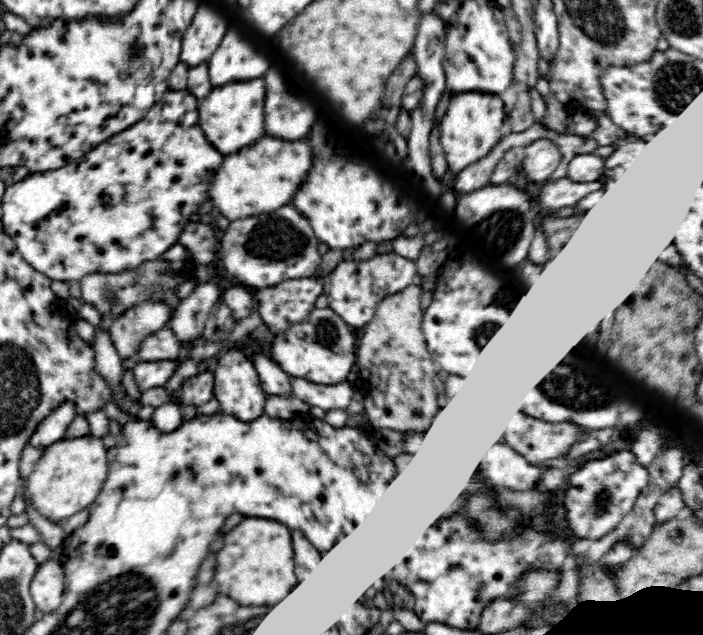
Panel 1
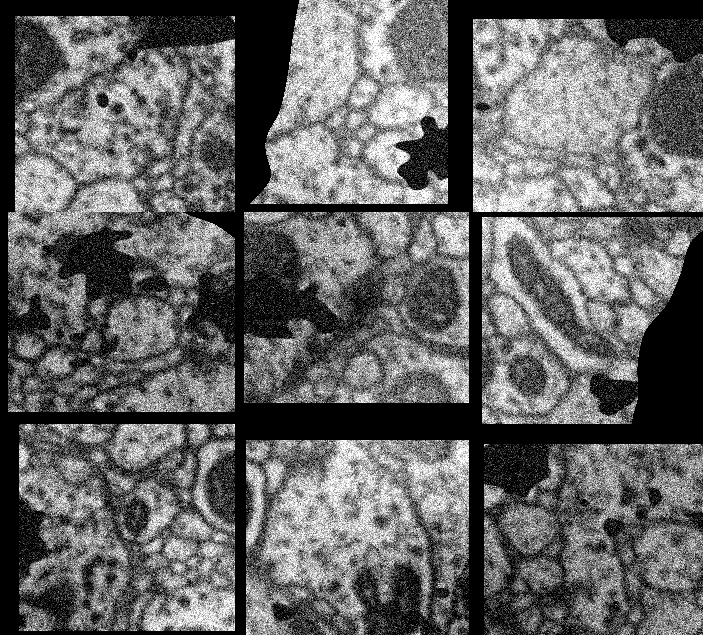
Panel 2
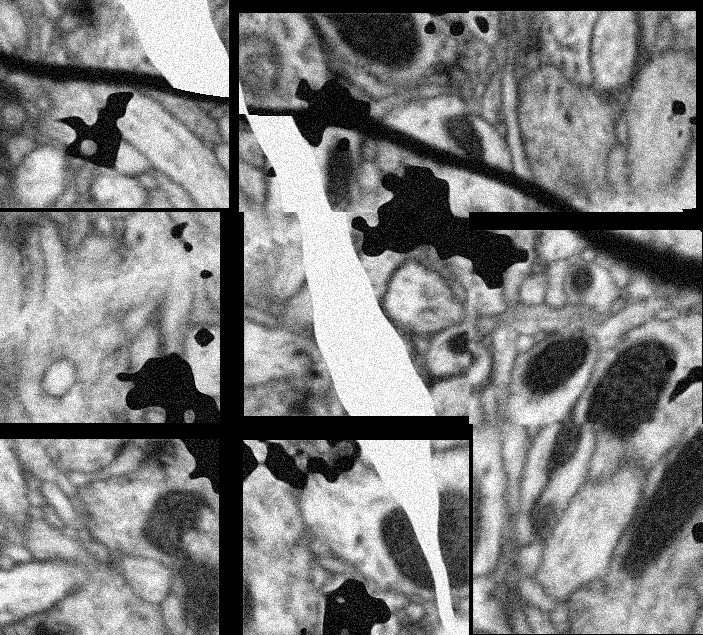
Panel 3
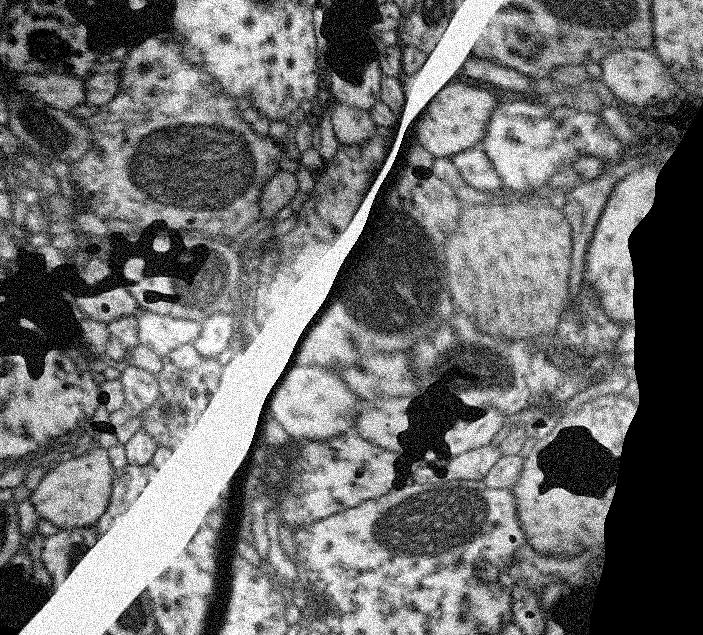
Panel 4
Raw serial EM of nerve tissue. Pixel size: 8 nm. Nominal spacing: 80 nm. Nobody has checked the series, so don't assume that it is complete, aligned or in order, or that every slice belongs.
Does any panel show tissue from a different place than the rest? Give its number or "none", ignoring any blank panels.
3

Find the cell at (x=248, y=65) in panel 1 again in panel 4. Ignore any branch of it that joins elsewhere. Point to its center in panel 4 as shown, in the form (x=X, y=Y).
(x=467, y=432)

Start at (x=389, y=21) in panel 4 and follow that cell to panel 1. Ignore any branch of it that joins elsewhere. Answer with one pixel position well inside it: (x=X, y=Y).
(x=555, y=194)

